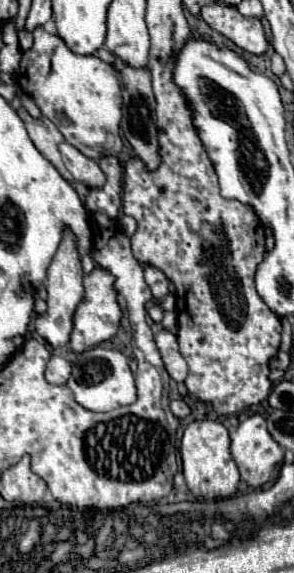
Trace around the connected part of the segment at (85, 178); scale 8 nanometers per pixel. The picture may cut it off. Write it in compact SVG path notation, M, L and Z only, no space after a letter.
M60 143L58 149L62 153L62 161L66 169L74 175L76 181L84 183L86 187L96 187L96 189L106 183L106 175L94 159L84 157L76 147L70 147L68 143Z

